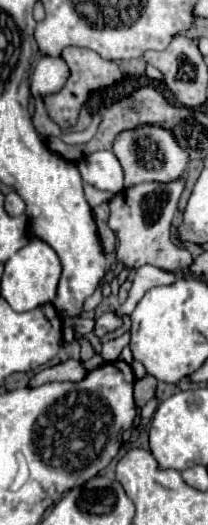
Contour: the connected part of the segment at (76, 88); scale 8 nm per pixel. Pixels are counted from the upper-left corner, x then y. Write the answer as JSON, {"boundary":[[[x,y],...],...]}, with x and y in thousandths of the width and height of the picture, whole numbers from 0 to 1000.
{"boundary":[[[322,88],[303,99],[293,99],[303,114],[332,122],[341,130],[341,145],[313,160],[313,168],[264,179],[264,183],[236,183],[216,187],[216,202],[226,202],[226,213],[245,221],[255,232],[274,232],[293,244],[332,244],[370,232],[370,221],[380,221],[380,210],[389,202],[409,198],[409,190],[428,187],[428,179],[466,168],[505,168],[505,164],[534,164],[553,160],[563,152],[591,149],[572,126],[534,114],[495,114],[466,99],[428,95],[428,91],[361,91],[361,88]]]}

